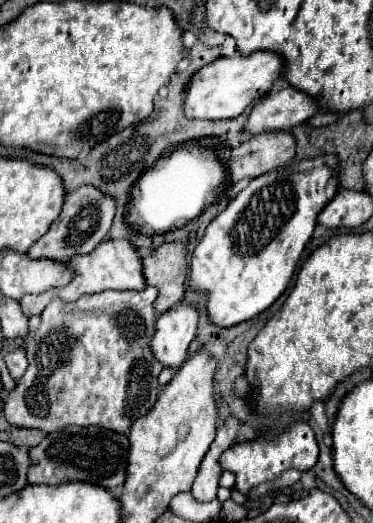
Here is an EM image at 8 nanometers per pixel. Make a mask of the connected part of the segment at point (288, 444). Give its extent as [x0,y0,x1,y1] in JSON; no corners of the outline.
[219,422,319,496]

